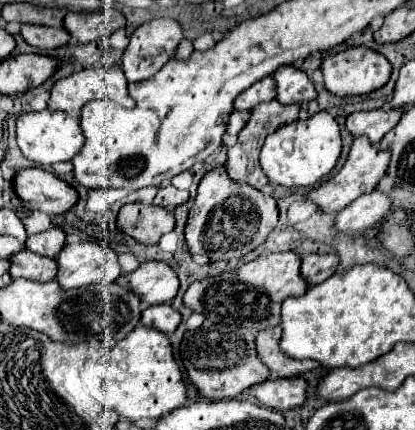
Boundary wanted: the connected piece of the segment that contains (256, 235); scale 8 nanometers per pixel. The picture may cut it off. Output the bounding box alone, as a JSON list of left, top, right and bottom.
[185,169,279,261]

